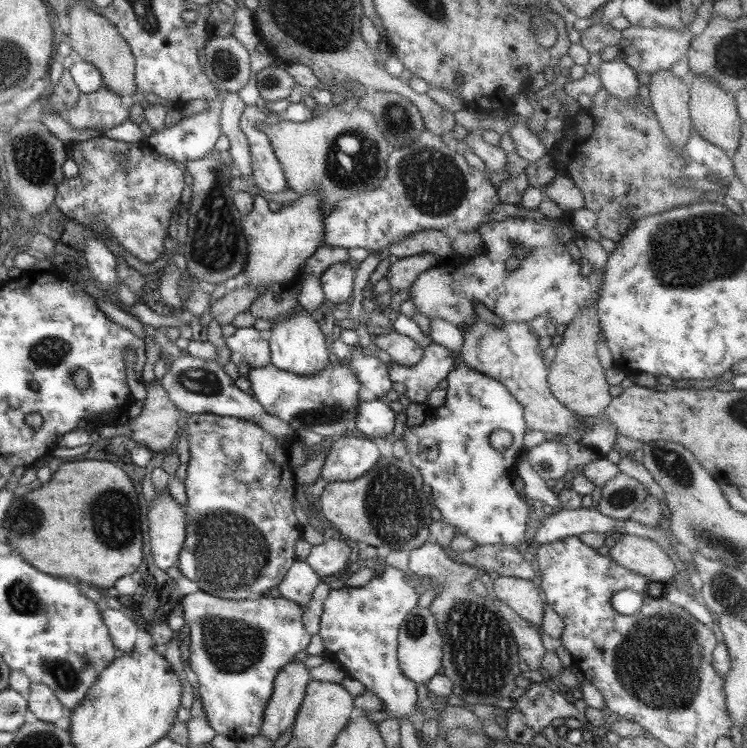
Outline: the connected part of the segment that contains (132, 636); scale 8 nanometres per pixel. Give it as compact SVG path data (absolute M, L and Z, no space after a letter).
M106 606L100 608L100 614L119 655L132 652L138 634L138 626L134 618L122 610L110 609Z

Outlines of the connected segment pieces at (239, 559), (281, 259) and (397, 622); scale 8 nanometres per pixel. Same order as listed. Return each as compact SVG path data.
M210 413L184 416L182 427L184 431L188 428L190 460L187 470L188 476L186 476L185 480L186 495L188 495L188 503L184 506L184 513L186 513L186 538L183 549L179 554L179 562L177 563L180 572L182 572L186 578L190 578L192 582L196 582L200 591L220 599L241 600L273 594L280 585L280 582L284 580L289 568L298 560L296 552L294 551L295 544L298 542L299 538L303 537L304 527L298 522L292 505L297 482L289 456L291 455L292 446L294 446L294 444L300 444L300 446L307 451L309 451L309 447L302 442L297 432L285 434L284 436L272 436L259 424L251 422L251 420L246 419L242 421L234 417L221 417Z
M302 194L300 199L274 212L267 208L264 197L253 197L253 208L242 219L246 237L248 260L243 271L247 286L270 286L292 280L300 266L322 246L324 216L320 211L321 196Z
M388 564L384 572L375 575L366 586L328 590L319 630L325 648L325 658L339 662L349 678L358 680L368 691L378 696L383 702L383 711L388 713L390 719L397 719L400 716L409 716L413 719L418 704L417 684L401 671L397 661L399 628L407 614L419 604L419 595L415 588L408 586L406 576L407 573Z

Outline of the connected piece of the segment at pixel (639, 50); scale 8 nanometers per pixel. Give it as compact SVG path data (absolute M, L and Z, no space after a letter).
M631 25L621 31L618 45L618 59L629 64L637 73L653 73L657 70L669 69L680 58L684 58L690 49L694 35L691 28L686 30L670 30L670 28L640 28Z

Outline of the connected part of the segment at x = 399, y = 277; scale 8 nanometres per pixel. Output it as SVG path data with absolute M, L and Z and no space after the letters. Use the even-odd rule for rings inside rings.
M420 254L414 257L396 259L389 266L385 277L393 294L400 292L400 290L408 290L420 273L438 266L439 262L434 254Z

